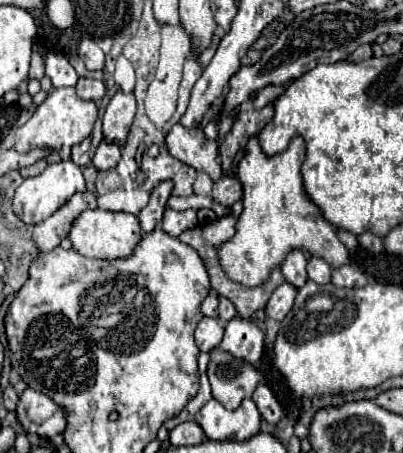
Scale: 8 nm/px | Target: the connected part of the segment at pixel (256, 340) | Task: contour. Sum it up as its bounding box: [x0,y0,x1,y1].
[217,316,263,366]

